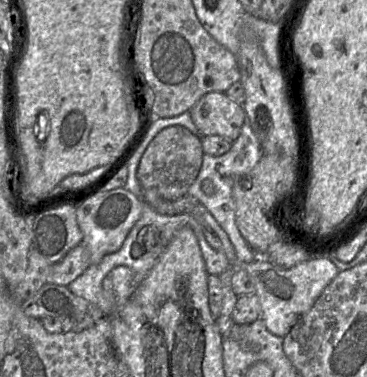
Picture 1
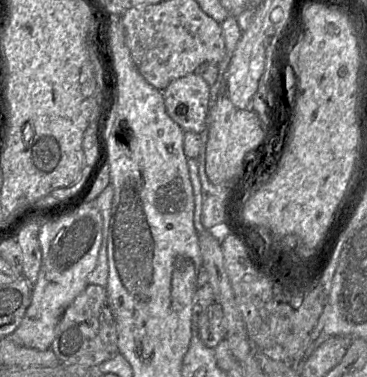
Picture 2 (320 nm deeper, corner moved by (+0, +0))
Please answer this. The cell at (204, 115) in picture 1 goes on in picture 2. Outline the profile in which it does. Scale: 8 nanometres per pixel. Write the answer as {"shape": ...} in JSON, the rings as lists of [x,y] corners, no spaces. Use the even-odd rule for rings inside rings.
{"shape":[[[192,72],[173,80],[162,91],[167,113],[184,131],[200,134],[205,129],[210,87]]]}

